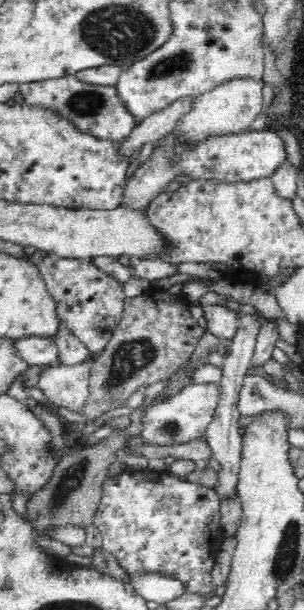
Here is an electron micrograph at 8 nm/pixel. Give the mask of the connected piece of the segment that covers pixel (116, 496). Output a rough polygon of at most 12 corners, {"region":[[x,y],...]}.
{"region":[[107,477],[93,525],[128,574],[212,594],[213,488]]}

